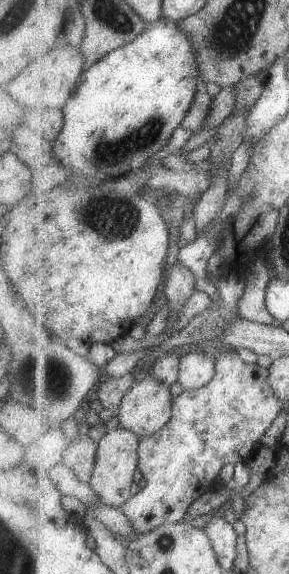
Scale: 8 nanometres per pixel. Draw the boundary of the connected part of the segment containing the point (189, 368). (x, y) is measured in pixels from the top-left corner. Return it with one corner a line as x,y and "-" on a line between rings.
197,350
181,358
178,383
184,391
191,391
205,387
215,374
215,359
211,359
206,352

